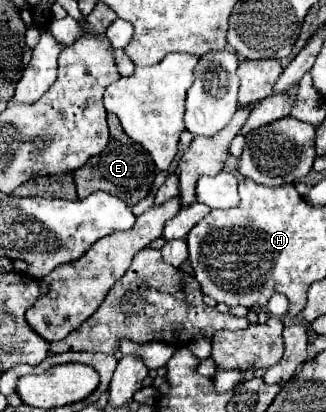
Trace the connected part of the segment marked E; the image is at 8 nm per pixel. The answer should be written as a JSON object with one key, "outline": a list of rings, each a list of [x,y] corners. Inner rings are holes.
{"outline":[[[108,113],[108,127],[110,127],[110,141],[106,149],[86,161],[80,169],[74,171],[74,181],[78,189],[78,197],[84,199],[94,191],[106,191],[110,195],[120,197],[128,207],[134,207],[142,197],[148,195],[150,185],[154,181],[154,161],[150,157],[150,173],[148,173],[148,151],[134,143],[120,127],[116,115]]]}

